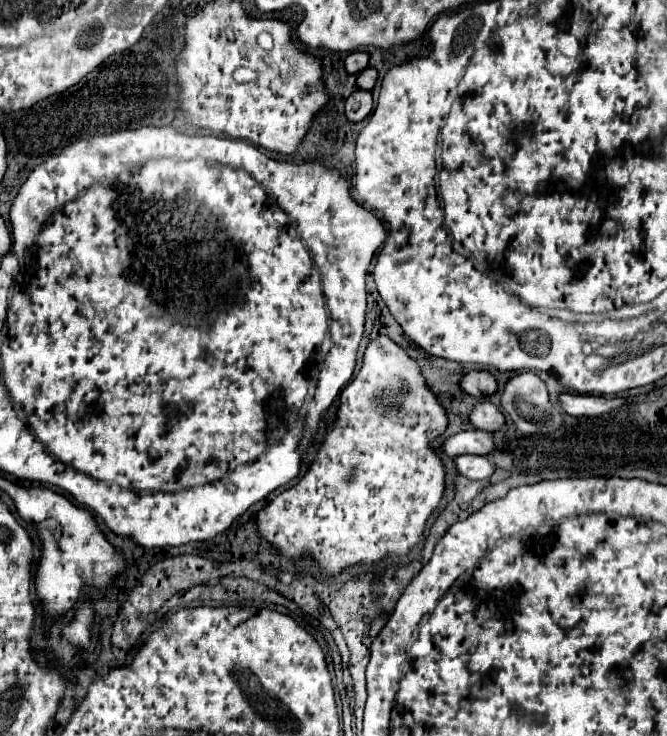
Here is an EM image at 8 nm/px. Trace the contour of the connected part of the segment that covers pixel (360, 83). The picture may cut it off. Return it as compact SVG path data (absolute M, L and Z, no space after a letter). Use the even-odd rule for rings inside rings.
M365 68L359 76L357 76L357 88L359 90L373 90L377 80L377 70L375 68Z

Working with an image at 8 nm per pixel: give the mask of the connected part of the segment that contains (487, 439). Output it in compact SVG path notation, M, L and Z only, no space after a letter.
M465 430L447 438L441 444L443 452L451 458L461 454L489 454L493 450L493 436L483 430Z

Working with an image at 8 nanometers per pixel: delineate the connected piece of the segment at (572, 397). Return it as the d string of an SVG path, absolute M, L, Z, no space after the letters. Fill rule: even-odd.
M563 392L559 394L561 408L571 416L599 416L605 412L611 412L613 408L619 408L625 400L623 398L603 398L593 394L571 394Z

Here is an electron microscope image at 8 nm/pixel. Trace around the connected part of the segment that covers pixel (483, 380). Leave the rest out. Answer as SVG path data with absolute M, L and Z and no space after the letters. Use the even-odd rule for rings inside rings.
M471 370L467 372L461 382L459 382L461 390L479 398L479 396L489 396L497 390L497 382L495 382L495 376L487 370Z

